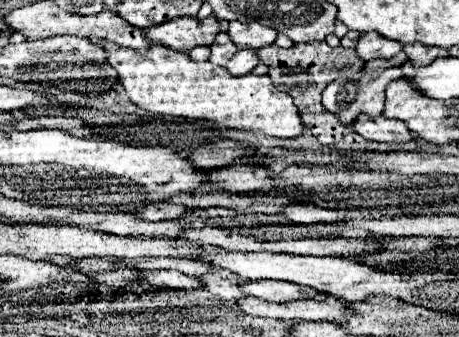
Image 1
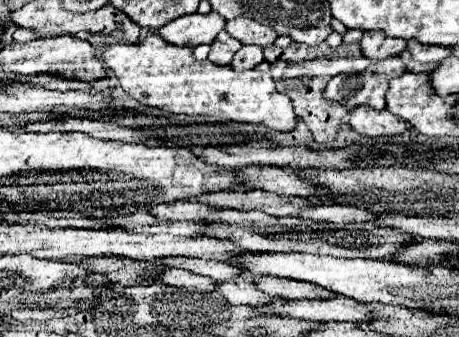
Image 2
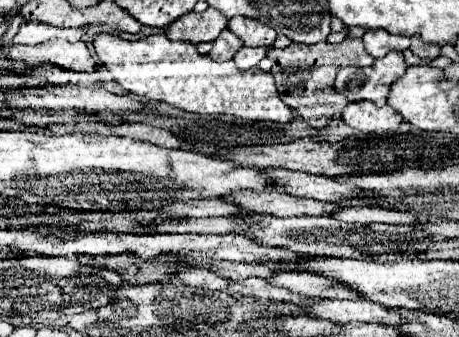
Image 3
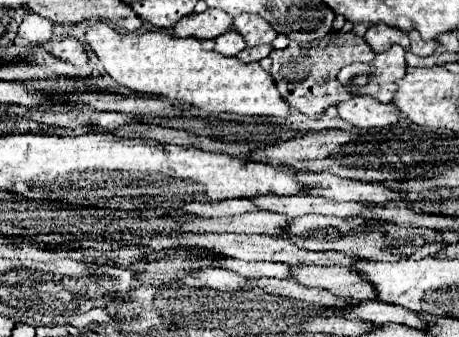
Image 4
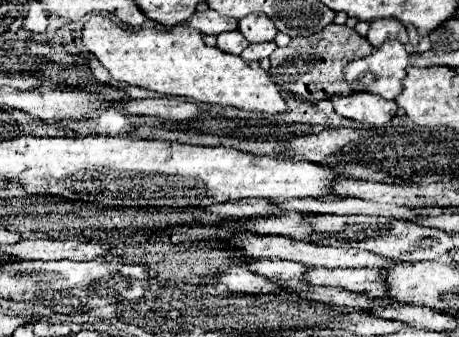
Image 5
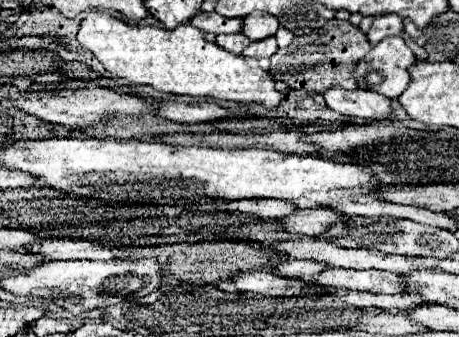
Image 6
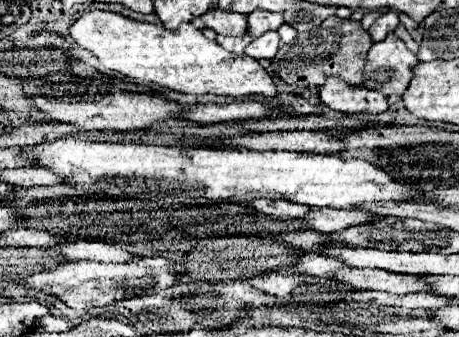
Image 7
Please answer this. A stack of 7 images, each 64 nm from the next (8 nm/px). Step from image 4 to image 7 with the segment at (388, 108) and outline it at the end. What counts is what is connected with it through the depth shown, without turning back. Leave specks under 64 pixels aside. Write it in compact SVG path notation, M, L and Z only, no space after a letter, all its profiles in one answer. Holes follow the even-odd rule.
M328 76L326 84L320 86L320 100L338 112L384 112L388 108L386 96L364 86L344 84L338 76Z

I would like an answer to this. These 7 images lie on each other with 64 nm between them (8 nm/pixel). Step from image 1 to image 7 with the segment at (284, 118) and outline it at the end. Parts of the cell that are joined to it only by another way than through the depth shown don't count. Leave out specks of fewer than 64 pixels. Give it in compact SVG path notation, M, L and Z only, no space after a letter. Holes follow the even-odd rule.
M92 10L84 12L70 26L70 36L98 60L128 78L144 84L158 84L162 88L186 94L222 94L246 98L250 94L274 96L276 84L268 72L246 54L232 54L214 40L208 40L192 22L182 24L178 30L166 30L162 24L140 22L118 12Z

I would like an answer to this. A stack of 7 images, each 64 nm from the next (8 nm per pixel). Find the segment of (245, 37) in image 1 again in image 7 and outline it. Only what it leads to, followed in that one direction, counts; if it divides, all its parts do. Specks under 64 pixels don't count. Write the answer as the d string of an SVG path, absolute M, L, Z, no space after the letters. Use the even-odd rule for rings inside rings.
M254 10L248 14L248 34L252 38L256 38L268 30L278 30L282 24L284 24L284 18L278 12Z

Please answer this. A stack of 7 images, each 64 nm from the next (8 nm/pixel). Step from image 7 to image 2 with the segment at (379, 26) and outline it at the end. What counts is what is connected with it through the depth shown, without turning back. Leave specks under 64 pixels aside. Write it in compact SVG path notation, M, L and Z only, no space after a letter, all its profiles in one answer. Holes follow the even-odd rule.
M364 32L360 40L362 54L372 60L384 60L392 54L400 54L406 48L406 40L396 40L386 36L384 32Z

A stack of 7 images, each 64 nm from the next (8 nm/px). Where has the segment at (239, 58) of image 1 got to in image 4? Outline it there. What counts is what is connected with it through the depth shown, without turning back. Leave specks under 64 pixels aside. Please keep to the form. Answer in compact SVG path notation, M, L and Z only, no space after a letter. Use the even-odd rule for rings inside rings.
M264 44L264 46L254 46L254 48L244 48L244 50L238 54L238 58L240 58L242 62L258 62L258 60L266 58L270 52L272 52L272 46L270 46L270 44Z

